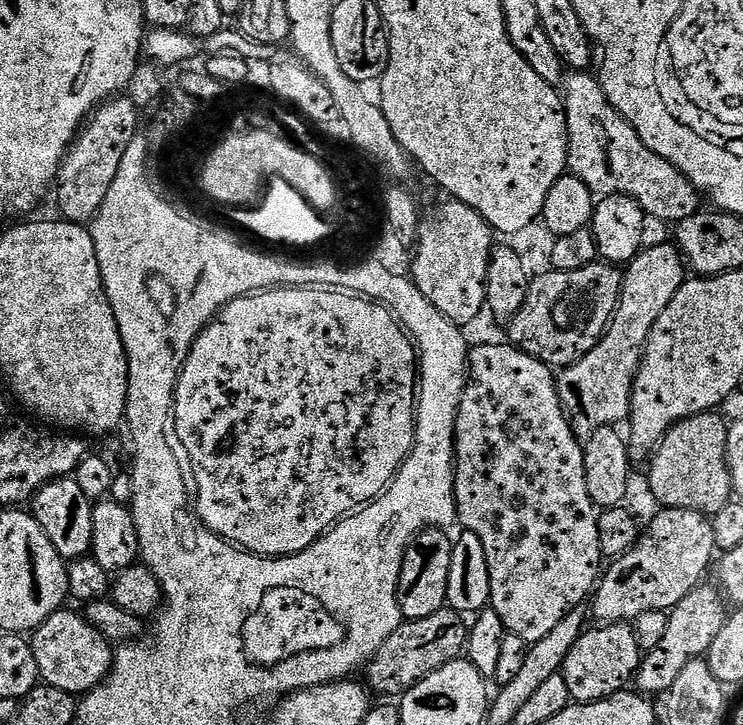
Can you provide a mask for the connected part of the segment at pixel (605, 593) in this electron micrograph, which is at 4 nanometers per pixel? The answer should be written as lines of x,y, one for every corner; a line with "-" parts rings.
677,508
661,513
643,543
628,555
619,557
618,562
613,563
616,565
603,573
590,600
592,616
600,620
596,622
601,625
635,622
642,614
673,610
687,595
701,587
703,580
700,579
707,574
712,559
713,564
717,559
716,530
709,517

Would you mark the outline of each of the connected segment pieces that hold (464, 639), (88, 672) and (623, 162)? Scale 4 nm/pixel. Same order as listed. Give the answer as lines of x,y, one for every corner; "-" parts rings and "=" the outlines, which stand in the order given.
439,614
428,620
413,620
396,631
395,636
376,655
376,659
367,665
369,680
367,683
373,693
381,692
384,696
403,697
408,694
403,692
416,687
419,689
430,674
465,655
468,647
469,625
467,623
464,625
459,615
446,615
=
61,611
55,619
39,629
38,636
41,636
41,640
40,644
35,645
36,660
47,687
66,690
72,696
80,698
95,693
109,679
114,668
114,648
87,618
80,614
75,616
68,611
=
587,72
569,75
562,90
574,176
597,197
629,196
637,200
649,217
674,222
691,220
701,211
701,193
666,158
658,158
642,142
635,126
608,101
603,83
594,77

